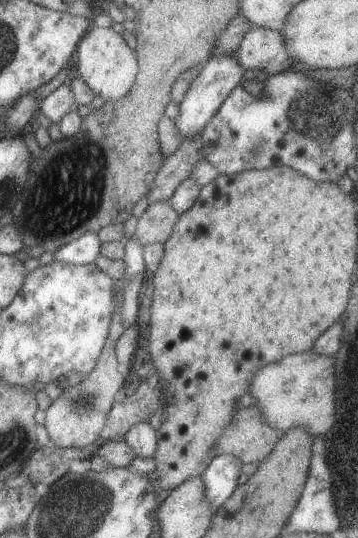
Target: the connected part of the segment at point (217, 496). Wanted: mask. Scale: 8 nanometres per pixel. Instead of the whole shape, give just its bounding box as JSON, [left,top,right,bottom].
[200,455,243,511]

